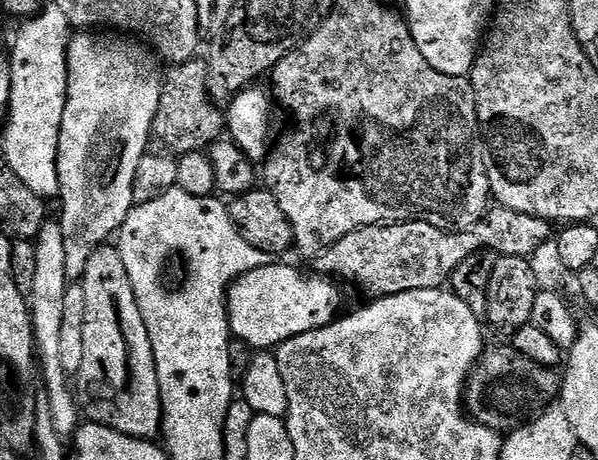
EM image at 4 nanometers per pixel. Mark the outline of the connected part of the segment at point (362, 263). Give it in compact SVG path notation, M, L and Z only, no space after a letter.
M494 208L473 230L447 232L427 222L391 222L364 227L336 240L313 259L317 273L343 283L359 286L371 299L387 298L400 292L437 290L449 283L452 272L479 252L493 252L503 258L529 259L546 241L551 241L552 226L544 219L503 208Z

